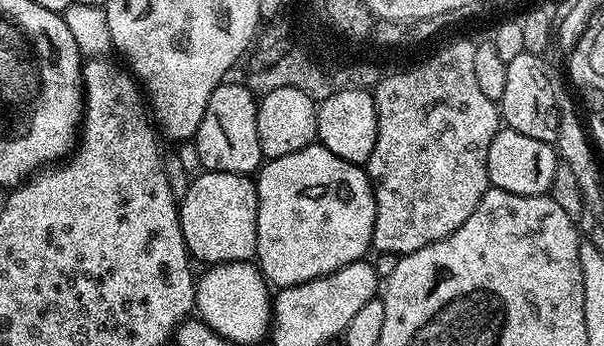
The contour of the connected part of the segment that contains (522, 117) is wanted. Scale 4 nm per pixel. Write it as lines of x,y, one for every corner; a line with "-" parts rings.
522,51
520,57
512,57
512,61
506,64
508,77
504,84
504,97
500,100
500,115
509,130
553,144
557,126
560,125
557,105
559,92
554,89
554,83
546,72
546,61
541,55

